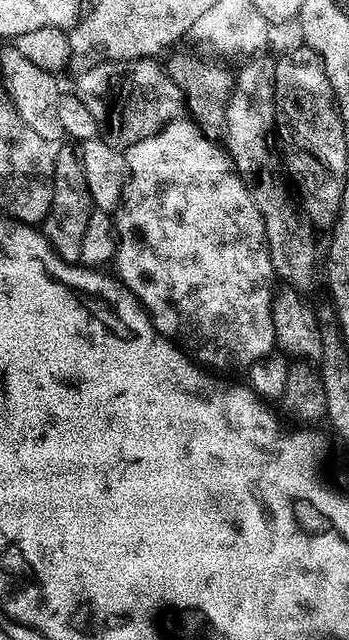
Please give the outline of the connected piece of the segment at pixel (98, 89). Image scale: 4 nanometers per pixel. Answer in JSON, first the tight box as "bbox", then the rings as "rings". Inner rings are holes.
{"bbox":[75,58,182,151],"rings":[[[153,58],[133,62],[101,62],[97,67],[84,71],[75,86],[75,92],[87,104],[91,116],[103,123],[106,144],[119,151],[158,134],[171,121],[177,110],[182,91],[173,82],[168,69]],[[106,126],[106,130],[105,130]]]}

